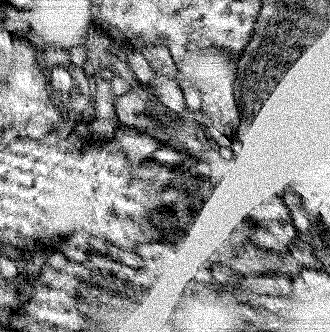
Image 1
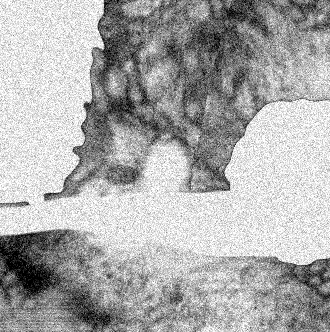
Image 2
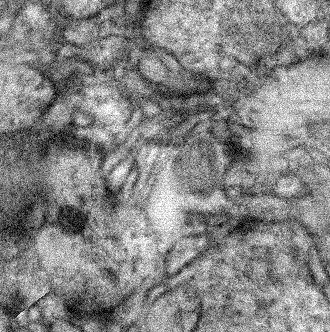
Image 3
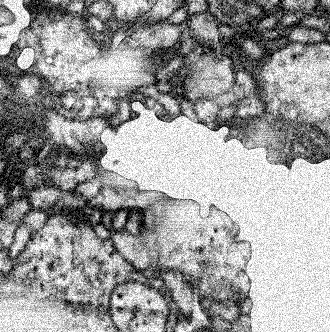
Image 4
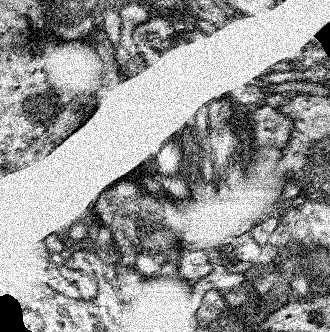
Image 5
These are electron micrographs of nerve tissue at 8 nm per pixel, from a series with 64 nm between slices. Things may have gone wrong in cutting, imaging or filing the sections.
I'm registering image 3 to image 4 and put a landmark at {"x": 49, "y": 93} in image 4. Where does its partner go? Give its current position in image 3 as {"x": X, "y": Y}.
{"x": 300, "y": 135}

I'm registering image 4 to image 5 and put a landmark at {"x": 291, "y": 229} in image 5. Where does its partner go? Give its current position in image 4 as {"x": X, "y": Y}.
{"x": 68, "y": 68}

